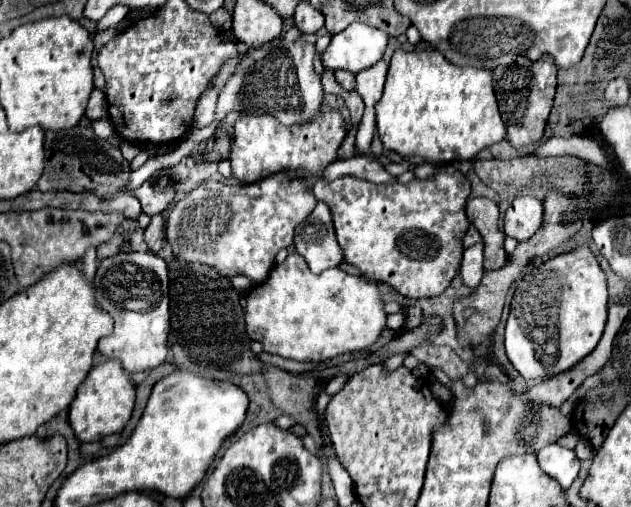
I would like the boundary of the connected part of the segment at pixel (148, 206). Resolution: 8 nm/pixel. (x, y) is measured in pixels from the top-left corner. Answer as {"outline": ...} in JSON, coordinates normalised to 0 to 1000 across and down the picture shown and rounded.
{"outline":[[[254,333],[222,373],[216,373],[212,385],[225,400],[225,416],[241,428],[273,400],[282,361],[285,353],[273,333]]]}

